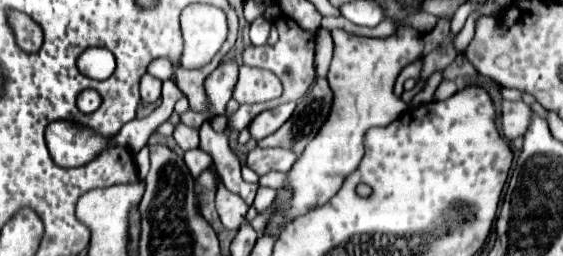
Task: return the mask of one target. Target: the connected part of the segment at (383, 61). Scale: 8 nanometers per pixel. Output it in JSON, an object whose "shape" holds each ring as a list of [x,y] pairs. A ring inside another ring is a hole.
{"shape":[[[335,28],[331,30],[331,36],[335,42],[335,52],[327,80],[335,94],[335,108],[331,108],[323,130],[319,130],[319,134],[307,144],[305,152],[287,172],[285,184],[291,190],[291,198],[285,204],[271,204],[267,210],[259,212],[253,218],[251,224],[257,234],[279,234],[277,226],[273,226],[273,218],[277,214],[287,224],[329,202],[341,190],[347,176],[351,176],[359,168],[365,154],[363,138],[367,130],[373,126],[387,126],[395,122],[407,108],[407,104],[399,96],[395,96],[393,84],[403,66],[407,66],[411,60],[415,62],[417,58],[421,58],[423,40],[417,30],[399,28],[397,34],[389,38],[363,38]]]}

